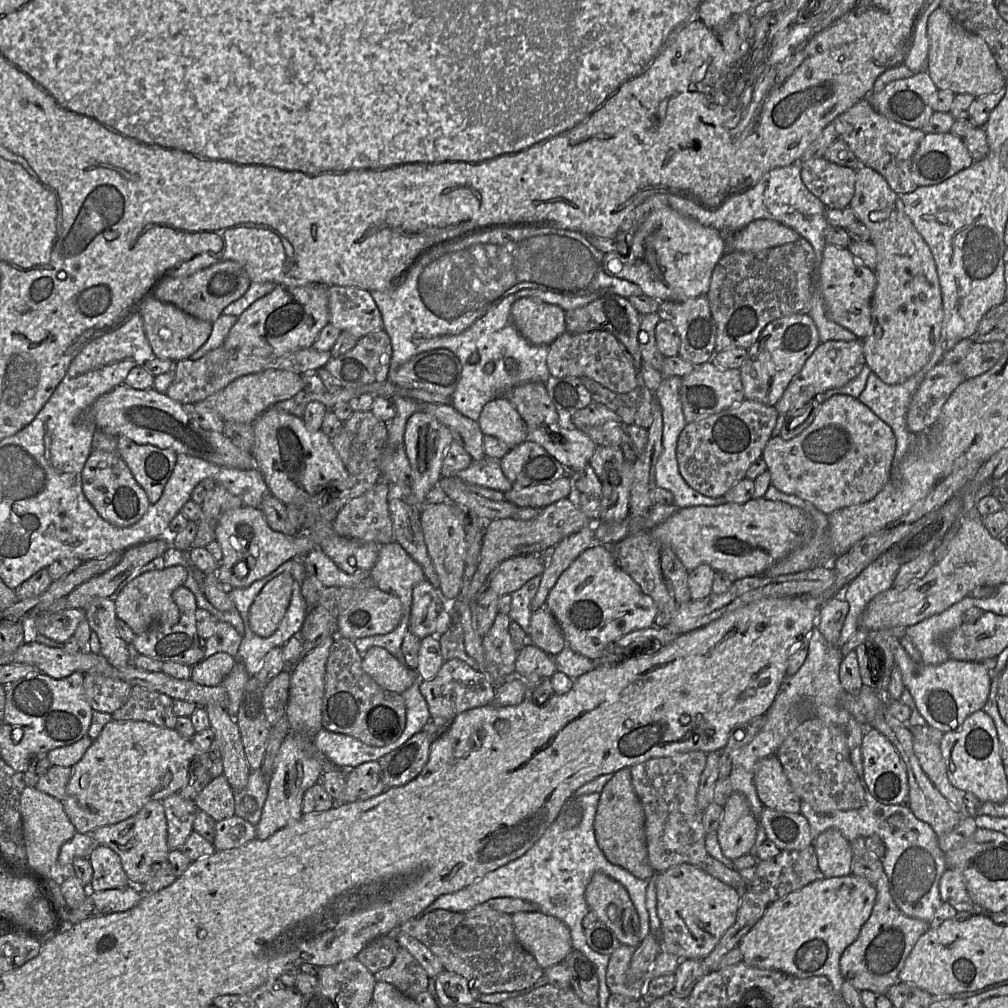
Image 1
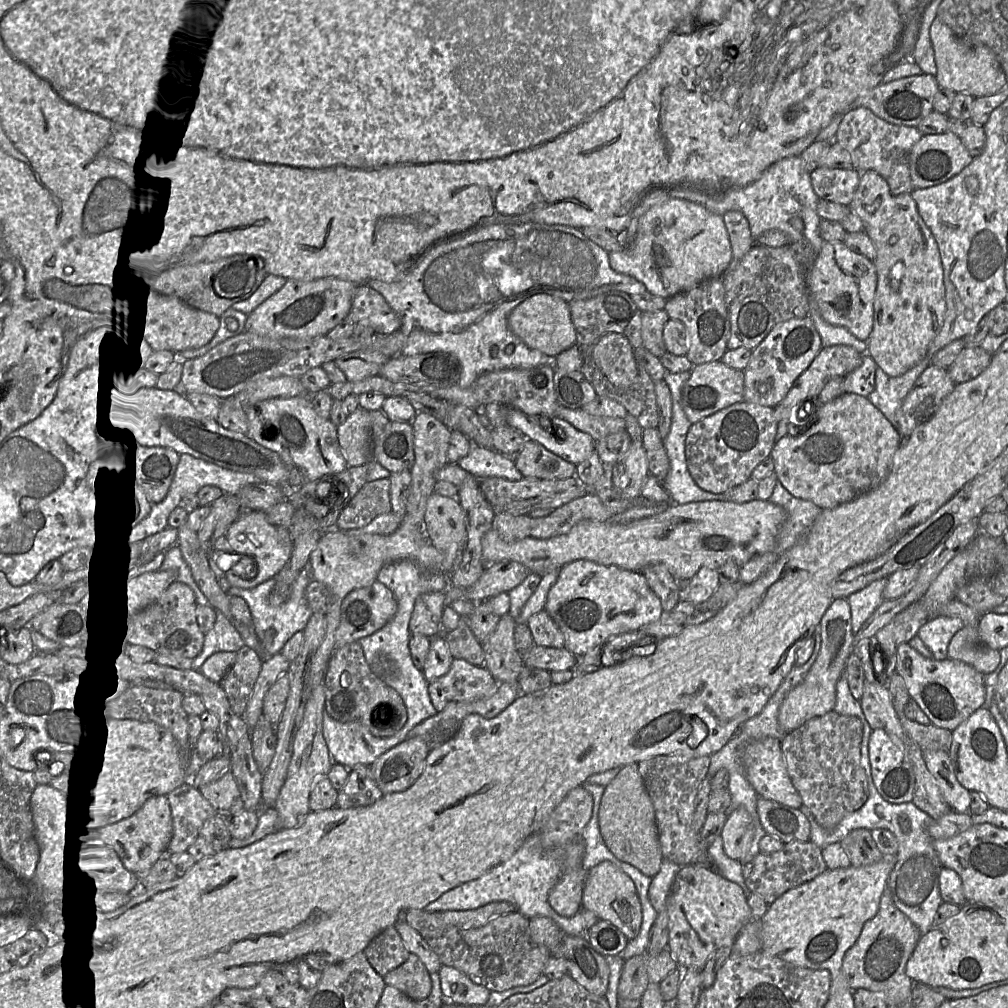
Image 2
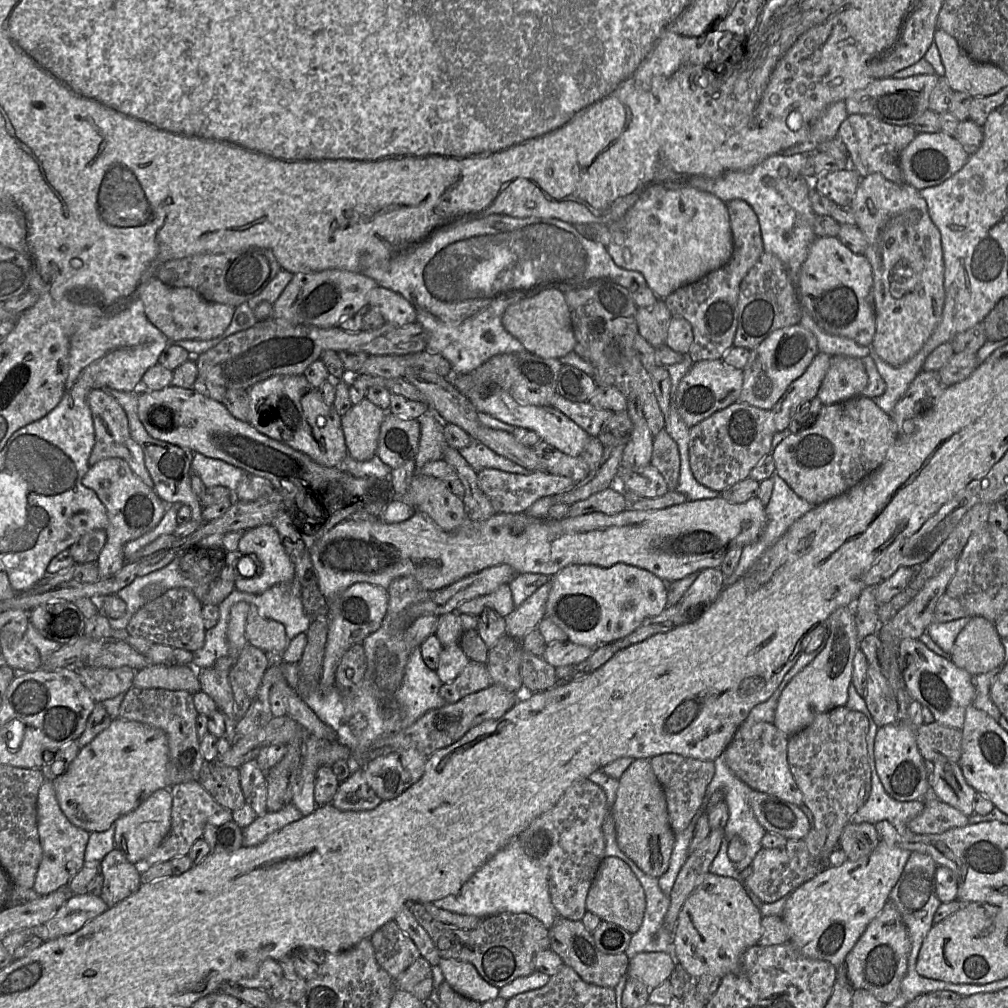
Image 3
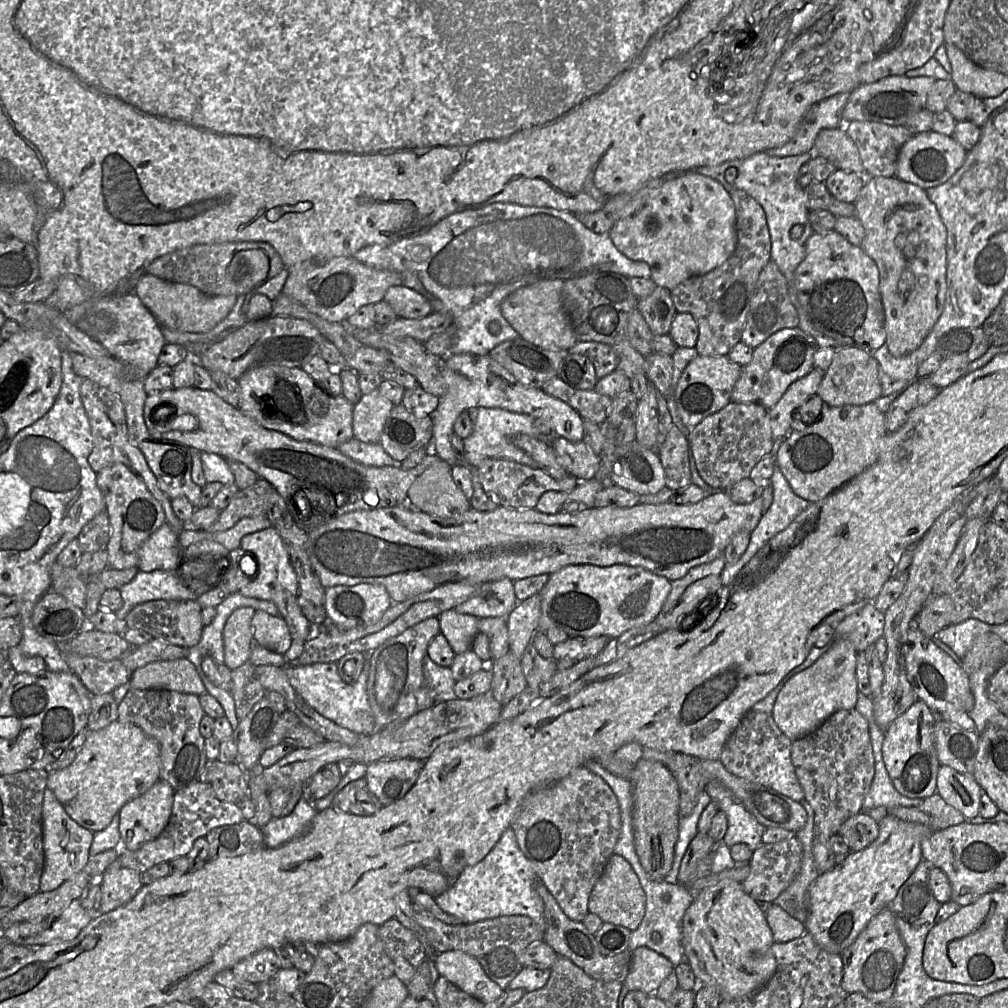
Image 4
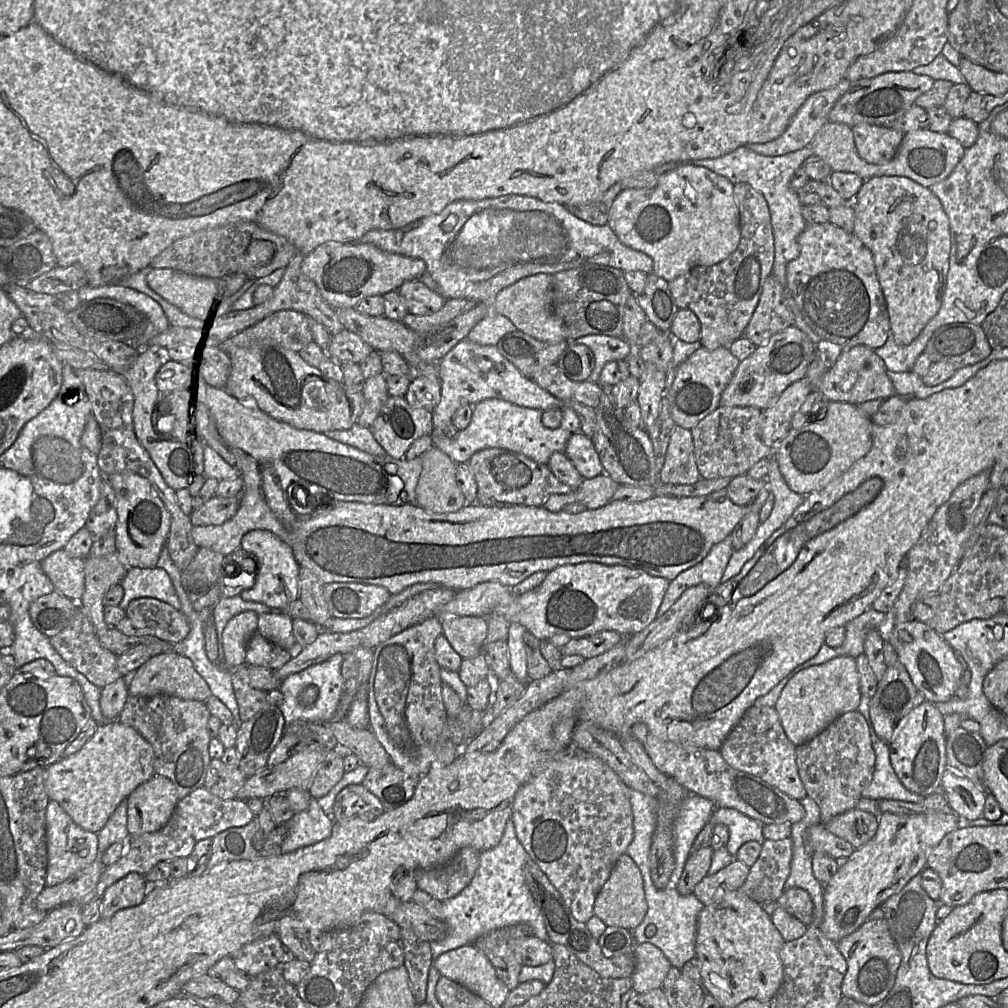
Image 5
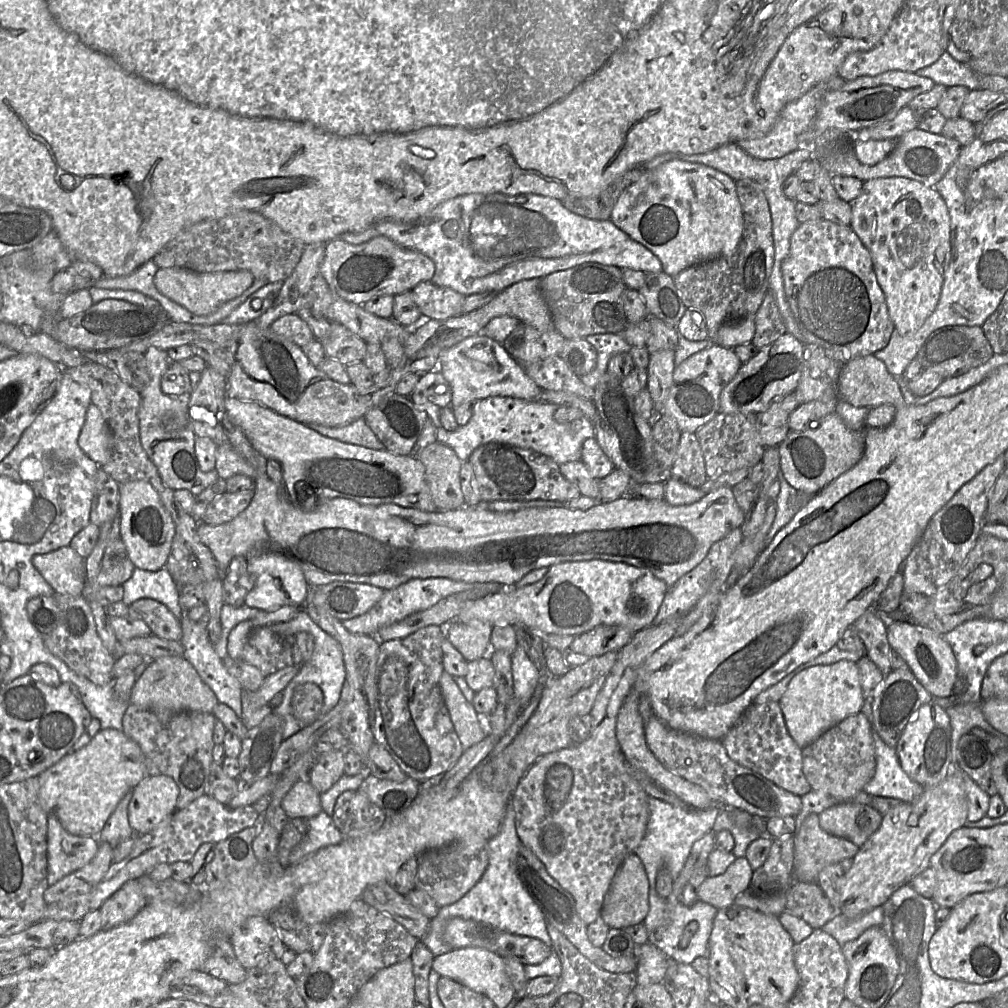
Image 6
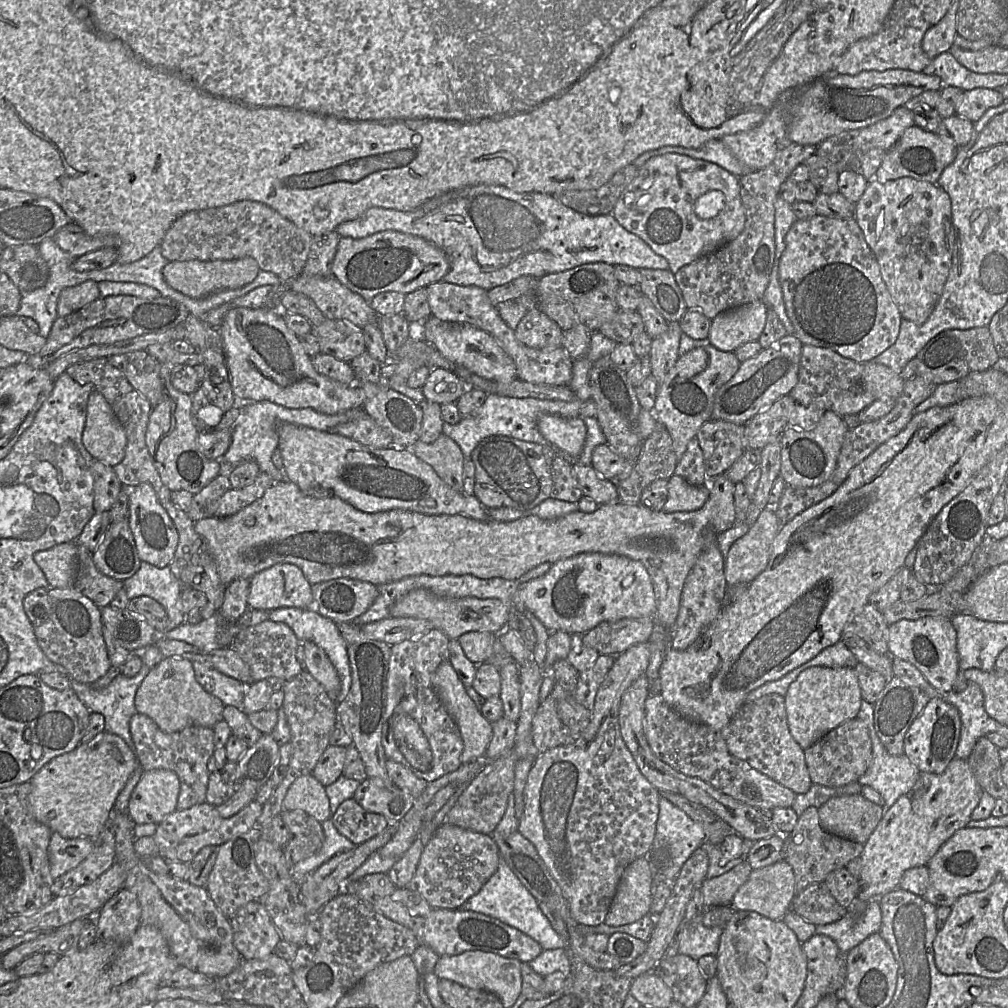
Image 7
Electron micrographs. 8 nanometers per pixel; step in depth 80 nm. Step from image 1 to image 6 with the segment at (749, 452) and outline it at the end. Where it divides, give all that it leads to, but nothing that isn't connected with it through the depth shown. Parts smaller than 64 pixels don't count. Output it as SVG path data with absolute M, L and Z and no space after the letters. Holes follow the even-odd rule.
M718 412L715 417L694 432L703 454L708 478L744 467L751 468L761 461L765 447L758 442L756 415Z

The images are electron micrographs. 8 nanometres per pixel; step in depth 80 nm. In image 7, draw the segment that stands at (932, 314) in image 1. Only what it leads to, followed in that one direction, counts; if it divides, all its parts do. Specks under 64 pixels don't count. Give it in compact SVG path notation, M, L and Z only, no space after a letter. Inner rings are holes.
M902 177L885 183L869 180L855 204L854 218L873 252L883 281L896 303L902 319L923 324L934 310L949 275L954 251L951 201L938 184Z

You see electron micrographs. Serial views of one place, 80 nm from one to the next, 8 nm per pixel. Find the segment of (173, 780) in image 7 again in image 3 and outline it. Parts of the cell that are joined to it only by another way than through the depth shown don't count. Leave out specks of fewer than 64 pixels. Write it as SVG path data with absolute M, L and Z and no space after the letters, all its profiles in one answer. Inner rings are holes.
M162 788L152 793L135 810L120 817L115 822L114 847L136 866L150 856L161 844L171 828L172 796L170 788Z

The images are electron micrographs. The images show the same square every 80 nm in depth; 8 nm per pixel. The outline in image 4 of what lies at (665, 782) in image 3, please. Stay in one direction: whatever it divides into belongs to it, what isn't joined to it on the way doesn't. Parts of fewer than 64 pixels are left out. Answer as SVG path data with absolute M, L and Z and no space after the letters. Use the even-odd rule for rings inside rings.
M685 753L672 755L667 768L675 777L679 788L679 816L688 816L695 807L699 794L705 789L706 779L701 773L701 758Z

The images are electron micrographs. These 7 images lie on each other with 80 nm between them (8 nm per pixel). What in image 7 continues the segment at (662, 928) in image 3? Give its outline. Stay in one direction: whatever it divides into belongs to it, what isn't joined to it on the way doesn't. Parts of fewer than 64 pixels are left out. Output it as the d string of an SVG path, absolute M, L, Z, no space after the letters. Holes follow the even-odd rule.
M697 915L693 921L684 922L679 929L674 946L677 953L698 960L705 955L715 955L719 950L721 927L706 927L702 916Z

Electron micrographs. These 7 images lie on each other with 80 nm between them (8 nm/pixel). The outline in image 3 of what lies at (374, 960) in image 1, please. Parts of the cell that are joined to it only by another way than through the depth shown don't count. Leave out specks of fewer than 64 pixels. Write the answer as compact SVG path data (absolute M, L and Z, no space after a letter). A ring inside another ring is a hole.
M391 920L370 937L378 964L395 979L407 969L420 952L413 940Z

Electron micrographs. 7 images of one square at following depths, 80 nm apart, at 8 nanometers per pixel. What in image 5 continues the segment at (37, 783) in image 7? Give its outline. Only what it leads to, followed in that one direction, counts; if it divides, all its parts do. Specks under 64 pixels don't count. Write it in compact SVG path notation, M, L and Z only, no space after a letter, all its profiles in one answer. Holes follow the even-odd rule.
M109 721L99 725L94 735L75 754L62 757L46 768L45 789L49 800L54 800L82 829L98 833L106 824L118 805L141 784L154 775L154 750L150 743L134 728Z

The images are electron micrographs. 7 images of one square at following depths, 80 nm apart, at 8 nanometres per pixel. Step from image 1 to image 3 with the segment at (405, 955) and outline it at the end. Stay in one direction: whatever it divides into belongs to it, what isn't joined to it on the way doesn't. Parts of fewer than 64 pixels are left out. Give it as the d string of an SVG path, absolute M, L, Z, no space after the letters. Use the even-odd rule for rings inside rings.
M422 956L418 957L394 979L394 984L419 1000L429 998L433 984L431 965Z

